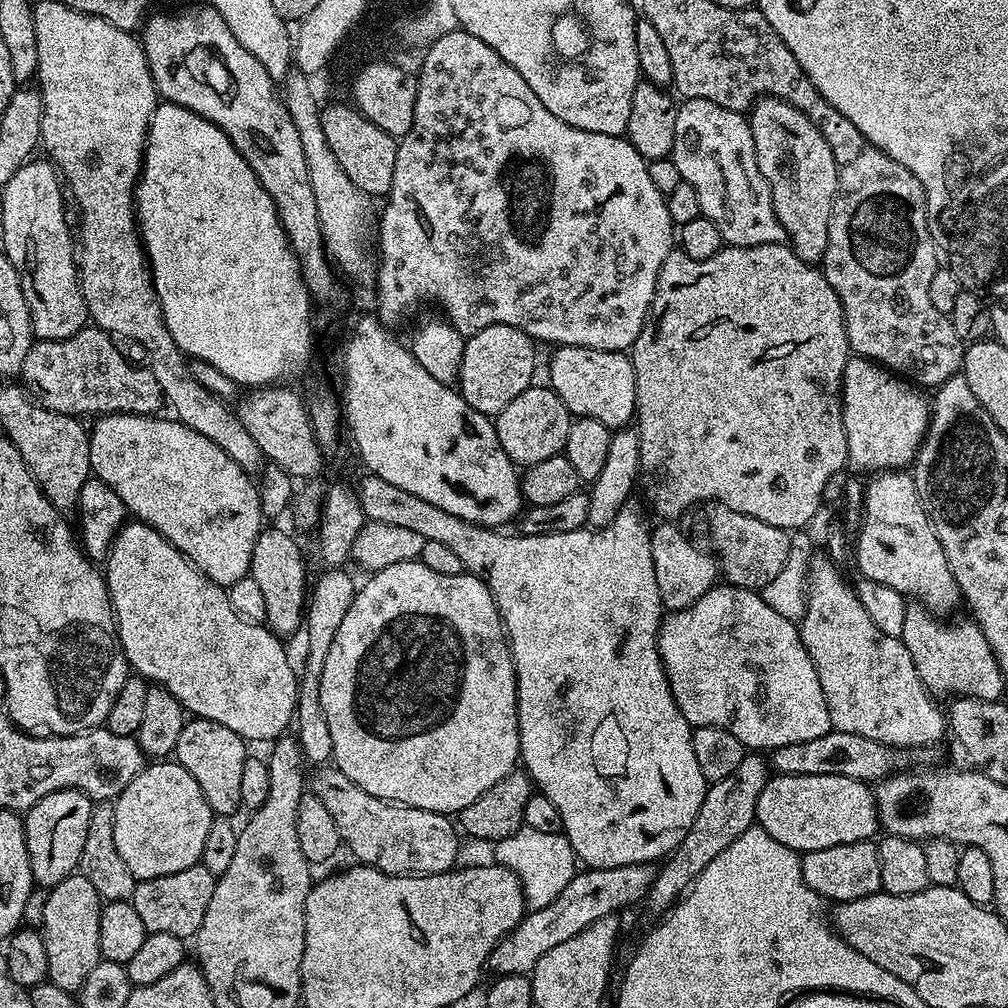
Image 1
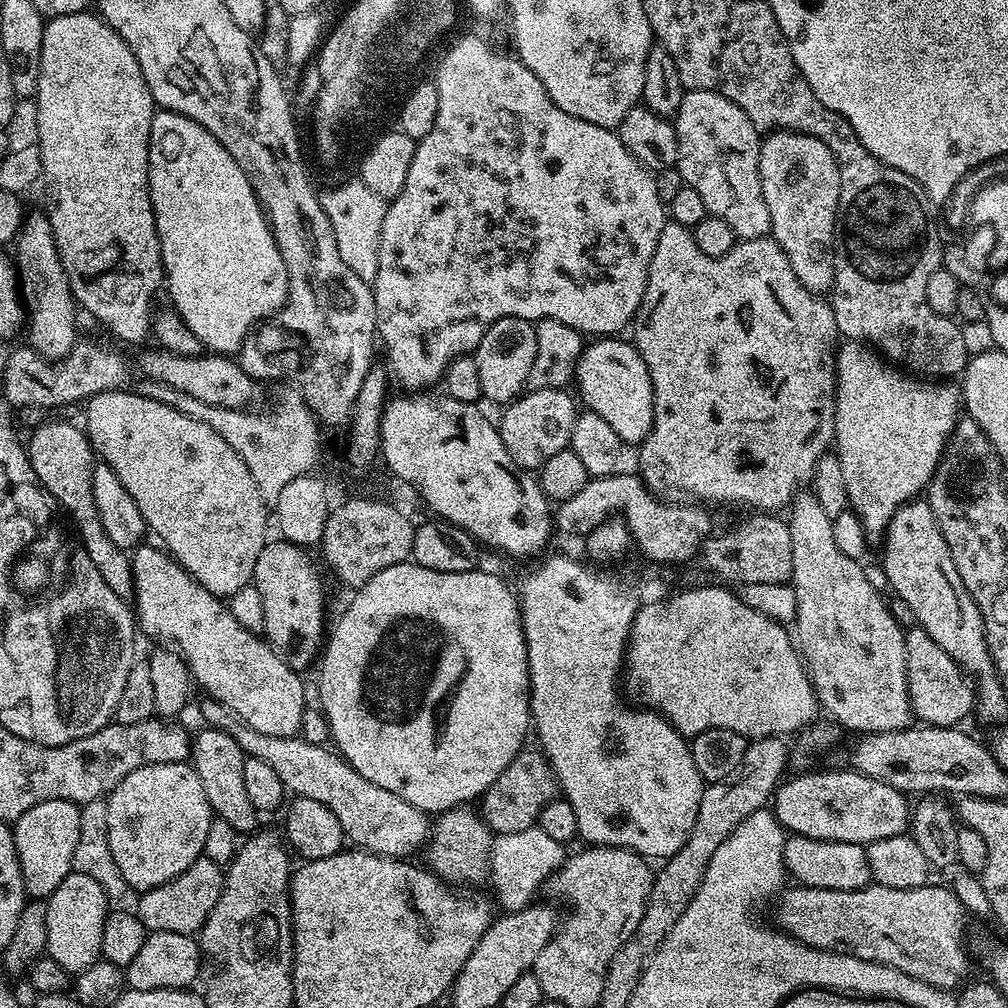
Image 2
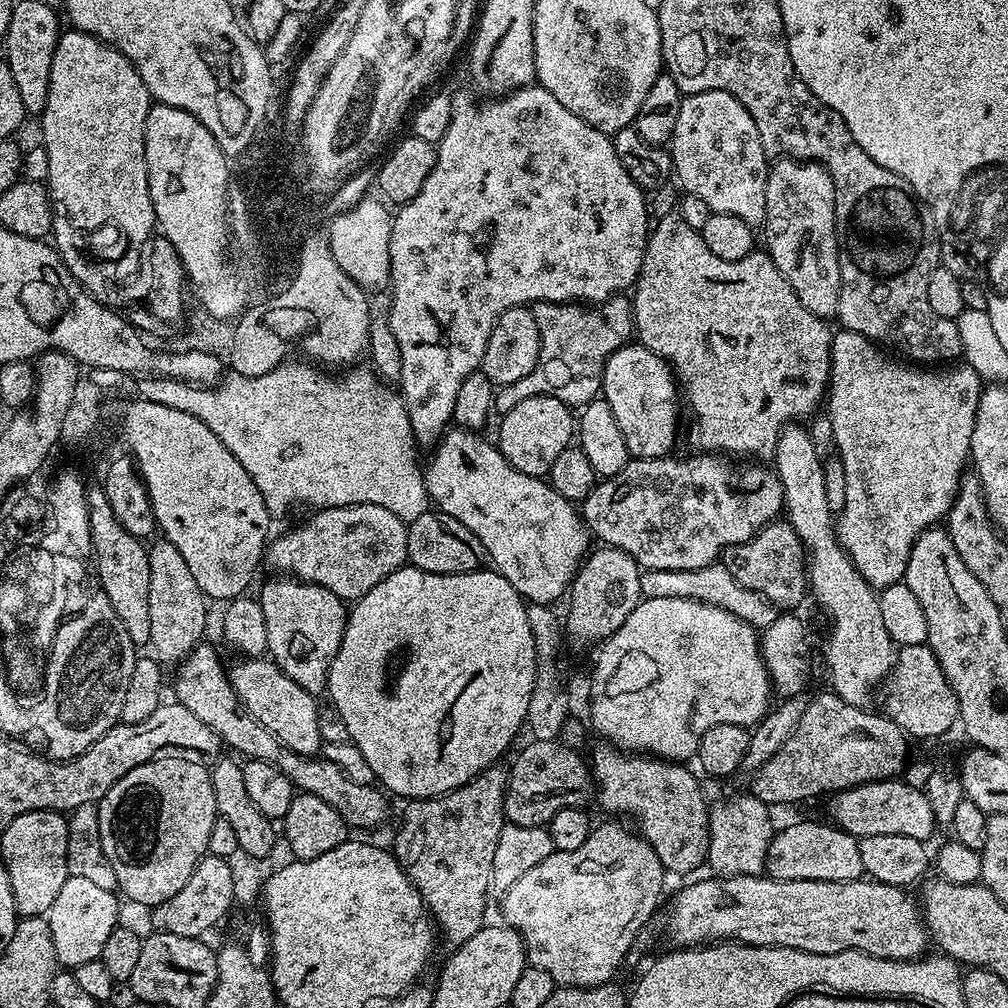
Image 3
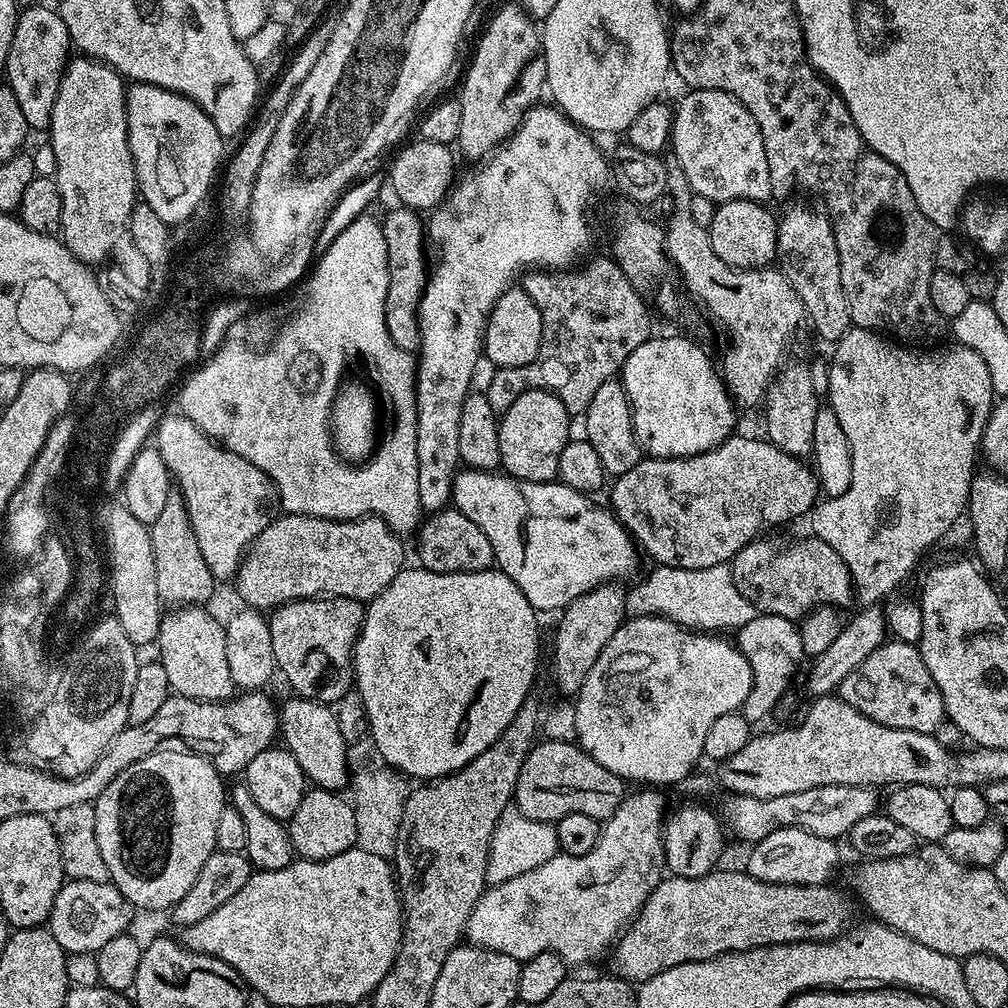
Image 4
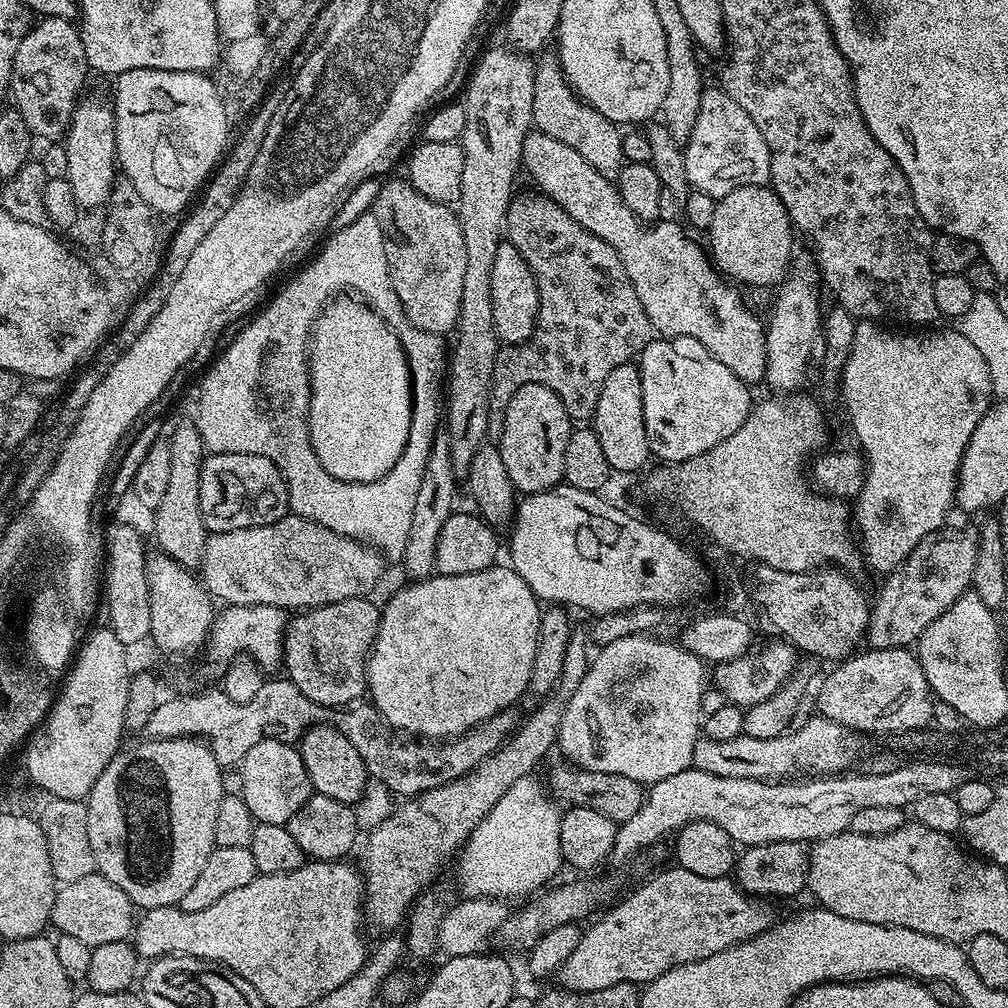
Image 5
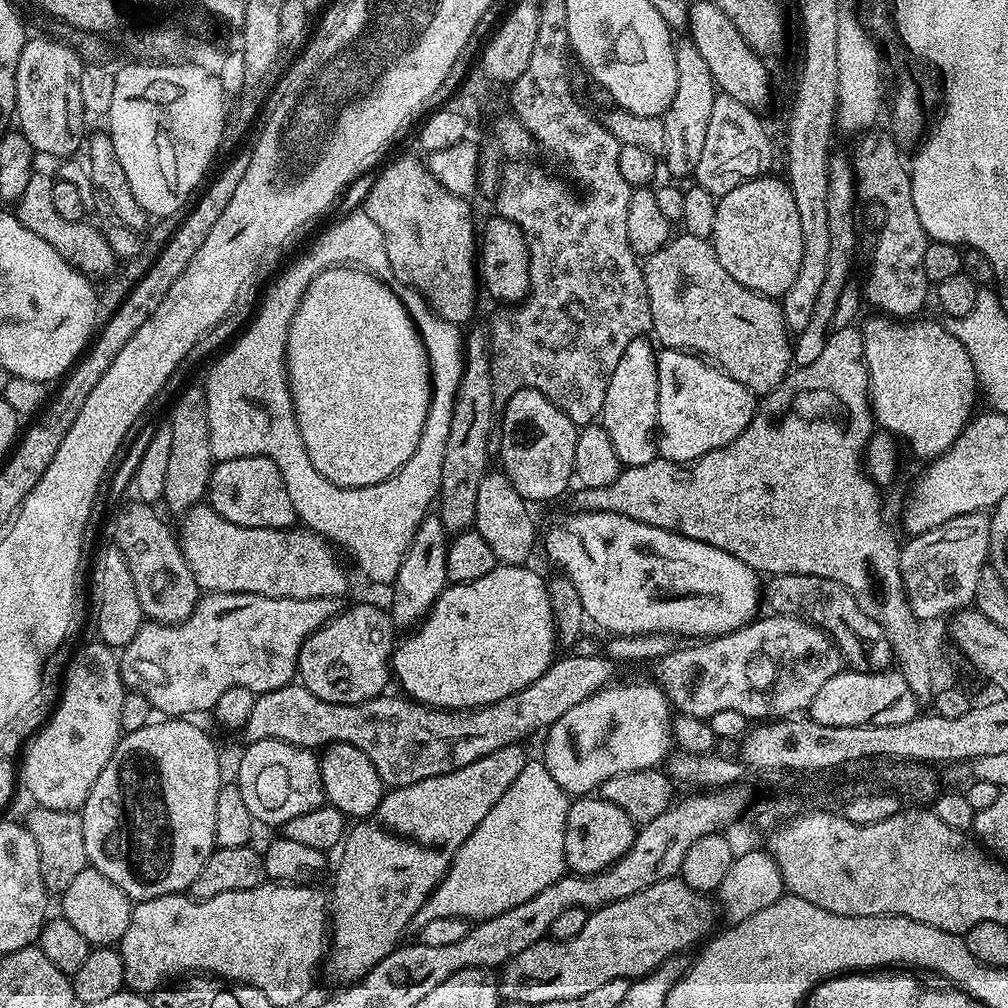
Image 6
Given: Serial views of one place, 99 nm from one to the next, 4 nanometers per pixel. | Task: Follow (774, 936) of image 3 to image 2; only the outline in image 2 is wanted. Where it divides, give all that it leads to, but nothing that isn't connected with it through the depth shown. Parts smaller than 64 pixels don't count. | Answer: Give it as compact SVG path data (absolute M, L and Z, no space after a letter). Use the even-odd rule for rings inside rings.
M873 882L858 890L792 886L776 904L775 923L779 931L788 933L795 940L812 948L820 948L823 952L844 952L847 956L862 958L866 962L878 962L882 966L902 970L902 974L910 974L922 982L930 982L935 988L956 990L969 979L970 948L968 952L964 945L964 918L965 908L951 887L939 888L935 882L929 882L921 888L894 890L890 886Z

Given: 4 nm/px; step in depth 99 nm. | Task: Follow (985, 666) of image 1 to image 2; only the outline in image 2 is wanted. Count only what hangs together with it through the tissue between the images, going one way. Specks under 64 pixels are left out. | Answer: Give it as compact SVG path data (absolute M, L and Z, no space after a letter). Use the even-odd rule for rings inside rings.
M912 626L905 631L904 645L906 646L906 670L908 671L908 697L912 703L913 717L921 725L933 724L939 728L955 728L967 716L971 717L974 712L976 694L974 684L966 675L963 668L959 668L926 634L926 630L919 626Z

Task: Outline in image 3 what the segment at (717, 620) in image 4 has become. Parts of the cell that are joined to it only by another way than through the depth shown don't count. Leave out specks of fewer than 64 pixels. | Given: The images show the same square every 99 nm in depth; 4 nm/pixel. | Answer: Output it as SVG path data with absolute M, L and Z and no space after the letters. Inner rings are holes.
M723 562L702 566L698 570L644 570L640 573L640 594L644 598L690 598L722 610L730 610L742 622L757 630L766 629L778 615L777 608L762 594L746 590L742 582L734 582L730 570Z

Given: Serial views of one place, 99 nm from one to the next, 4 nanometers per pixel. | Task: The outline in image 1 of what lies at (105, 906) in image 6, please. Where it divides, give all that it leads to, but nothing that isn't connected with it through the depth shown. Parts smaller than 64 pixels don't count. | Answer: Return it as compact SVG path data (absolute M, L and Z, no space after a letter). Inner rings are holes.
M79 874L67 876L62 882L47 889L46 914L42 925L42 935L46 946L48 979L62 990L79 993L82 982L90 975L90 970L101 960L98 946L98 922L102 901L98 890L91 882Z

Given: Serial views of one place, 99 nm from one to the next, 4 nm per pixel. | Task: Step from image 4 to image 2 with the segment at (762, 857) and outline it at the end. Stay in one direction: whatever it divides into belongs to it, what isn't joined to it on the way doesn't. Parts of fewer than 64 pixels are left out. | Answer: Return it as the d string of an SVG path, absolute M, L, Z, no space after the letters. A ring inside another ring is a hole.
M789 835L782 844L782 864L797 885L826 890L858 890L873 883L868 849L863 844L815 840Z

